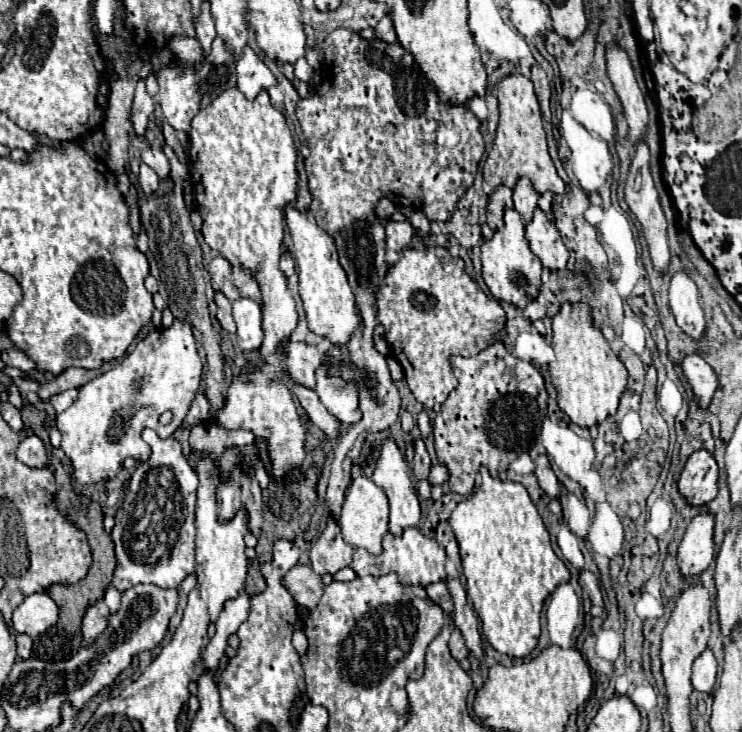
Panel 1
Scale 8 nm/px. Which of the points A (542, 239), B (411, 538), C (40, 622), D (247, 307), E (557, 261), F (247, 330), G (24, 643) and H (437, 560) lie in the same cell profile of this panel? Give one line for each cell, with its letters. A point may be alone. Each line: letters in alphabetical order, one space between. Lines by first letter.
A E
B H
C
D F
G

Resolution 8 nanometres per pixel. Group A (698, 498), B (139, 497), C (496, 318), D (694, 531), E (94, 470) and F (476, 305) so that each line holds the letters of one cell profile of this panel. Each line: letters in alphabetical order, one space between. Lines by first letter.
A
B
C F
D
E

